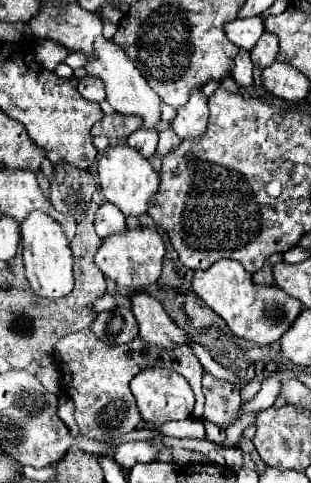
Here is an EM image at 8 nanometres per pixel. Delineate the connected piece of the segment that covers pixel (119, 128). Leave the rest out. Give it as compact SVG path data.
M115 112L115 114L103 116L103 120L99 120L91 128L91 134L93 136L107 136L109 140L123 140L131 132L139 130L141 126L143 126L143 120L139 120L137 116L125 116L125 114Z

